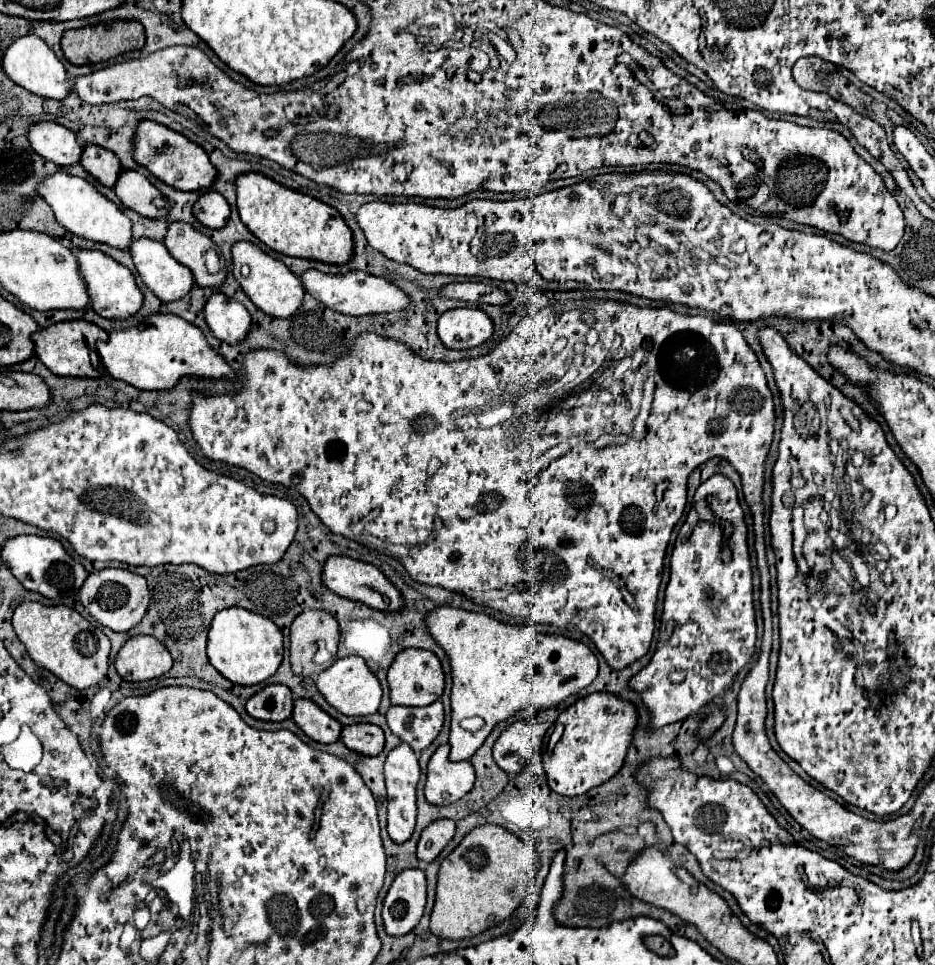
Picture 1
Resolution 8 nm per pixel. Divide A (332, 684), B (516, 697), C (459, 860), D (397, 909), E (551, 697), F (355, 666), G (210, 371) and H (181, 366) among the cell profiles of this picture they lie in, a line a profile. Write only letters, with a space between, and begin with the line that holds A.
A F
B E
C
D
G H

